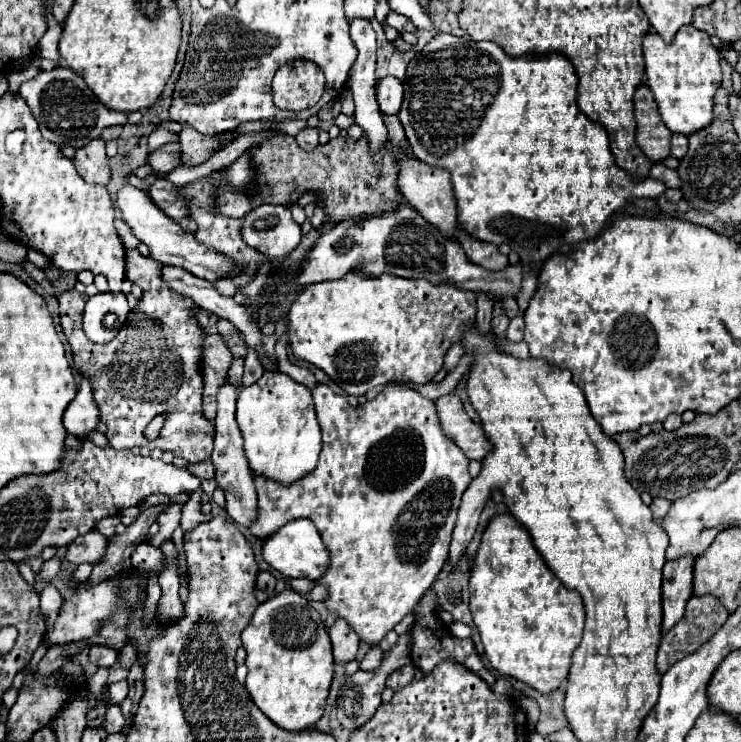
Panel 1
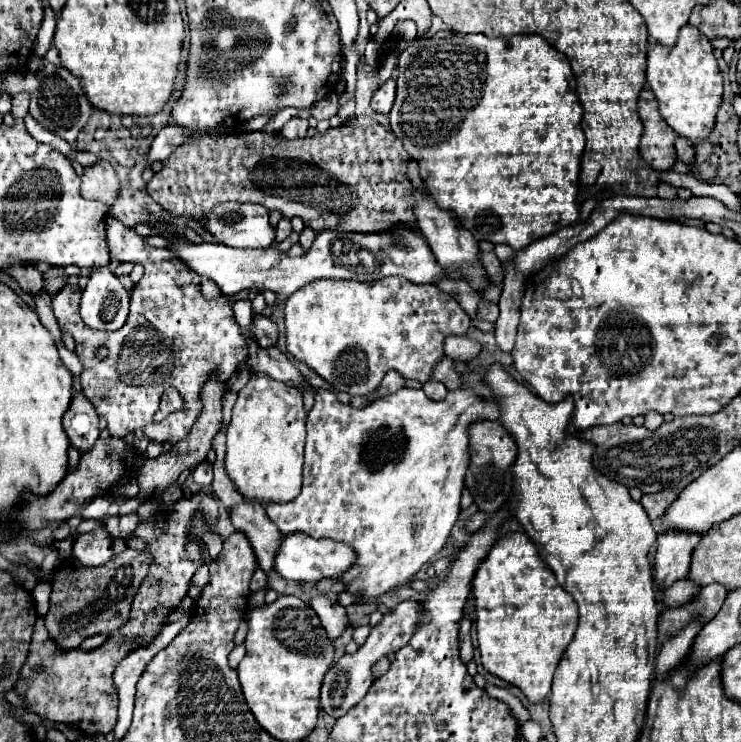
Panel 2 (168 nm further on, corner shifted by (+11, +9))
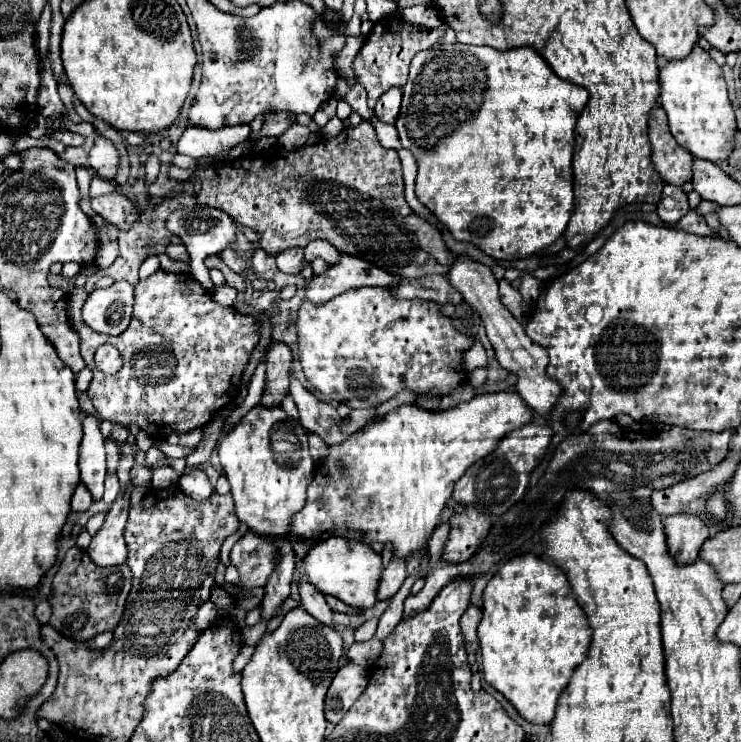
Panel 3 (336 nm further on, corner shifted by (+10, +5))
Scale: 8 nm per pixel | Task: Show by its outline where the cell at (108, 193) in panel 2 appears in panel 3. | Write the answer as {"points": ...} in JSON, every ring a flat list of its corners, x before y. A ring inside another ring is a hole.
{"points":[[113,191,101,197,91,199,91,209,99,215,103,215,107,221,117,225,119,229,129,229,139,217,137,207,133,201,129,201,121,191]]}

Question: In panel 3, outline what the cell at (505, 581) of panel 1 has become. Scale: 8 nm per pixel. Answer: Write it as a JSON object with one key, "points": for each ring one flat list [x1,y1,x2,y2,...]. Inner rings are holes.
{"points":[[533,553,509,559,483,591,483,619,477,633,485,681,501,691,523,719,531,723,551,723,555,717,557,699,569,683,573,669,583,661,591,637,585,613,579,607,565,573,557,565,549,565]]}

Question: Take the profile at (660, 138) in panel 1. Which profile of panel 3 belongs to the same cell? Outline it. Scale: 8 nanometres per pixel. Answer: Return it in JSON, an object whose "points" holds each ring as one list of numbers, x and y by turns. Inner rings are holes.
{"points":[[655,105,649,111,649,141,653,167,665,183,683,185,685,181,691,181,693,155,673,141,661,105]]}

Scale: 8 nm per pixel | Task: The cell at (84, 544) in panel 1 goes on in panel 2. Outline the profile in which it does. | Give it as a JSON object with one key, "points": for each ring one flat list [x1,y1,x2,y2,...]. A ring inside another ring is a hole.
{"points":[[98,527,90,533,84,533,74,541,74,551,72,553,86,567,104,565,114,555,112,535,108,533,106,527]]}

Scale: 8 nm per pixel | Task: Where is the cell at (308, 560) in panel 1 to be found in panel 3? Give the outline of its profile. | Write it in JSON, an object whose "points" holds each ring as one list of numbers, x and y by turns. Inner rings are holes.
{"points":[[329,537,315,543,305,553,305,557,295,567,295,575,305,575,309,583,315,585,321,593,335,595,351,607,369,609,375,605,375,593,381,579,381,555,377,555,369,545,361,545,359,541]]}

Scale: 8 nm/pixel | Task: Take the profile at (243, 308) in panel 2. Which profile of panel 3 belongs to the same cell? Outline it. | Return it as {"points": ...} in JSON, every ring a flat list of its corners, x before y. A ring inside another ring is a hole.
{"points":[[289,375,289,379,291,379,289,395,297,403,301,425,309,431,315,431,323,441,341,441,341,437,345,437,345,433,353,433,353,431,361,429,361,425,365,425,377,413,377,407,353,409,349,417,341,419,337,415,335,407,331,407,325,401,319,401,313,393,309,393,295,379,295,375]]}

